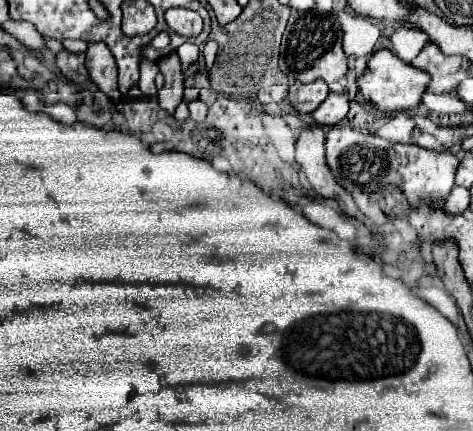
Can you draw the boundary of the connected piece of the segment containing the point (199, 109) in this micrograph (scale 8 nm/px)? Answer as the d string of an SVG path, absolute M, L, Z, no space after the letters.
M193 101L189 103L189 111L191 111L191 119L197 121L197 123L203 123L205 117L207 117L207 105L203 101Z

